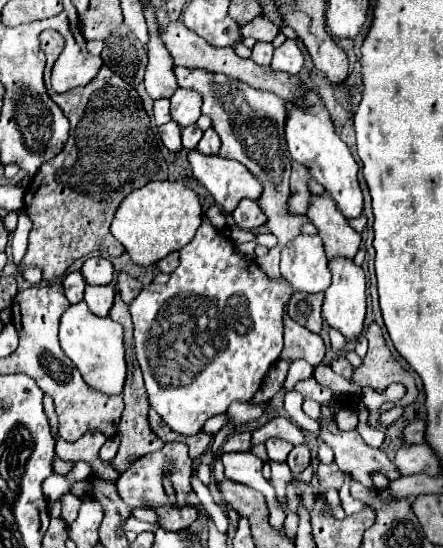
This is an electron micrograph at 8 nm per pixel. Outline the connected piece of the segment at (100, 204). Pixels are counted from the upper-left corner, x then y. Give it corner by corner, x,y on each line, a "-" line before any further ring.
44,30
40,42
48,58
44,82
52,100
70,120
70,136
62,152
44,162
26,188
22,212
34,222
34,228
30,232
24,264
40,266
44,280
54,282
78,258
90,252
102,250
110,256
124,254
124,246
110,232
114,212
132,190
138,190
152,180
168,180
168,166
160,154
142,102
130,102
130,98
134,98
130,96
130,84
116,76
108,66
102,66
88,86
56,94
50,88
50,72
64,50
64,38
54,30

